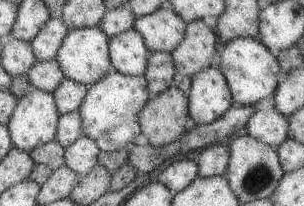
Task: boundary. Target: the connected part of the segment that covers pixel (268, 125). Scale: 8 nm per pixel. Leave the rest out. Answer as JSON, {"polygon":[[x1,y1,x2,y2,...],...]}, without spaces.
{"polygon":[[269,102,257,108,248,118,242,132,253,140,268,144,274,149,287,139,287,119]]}

